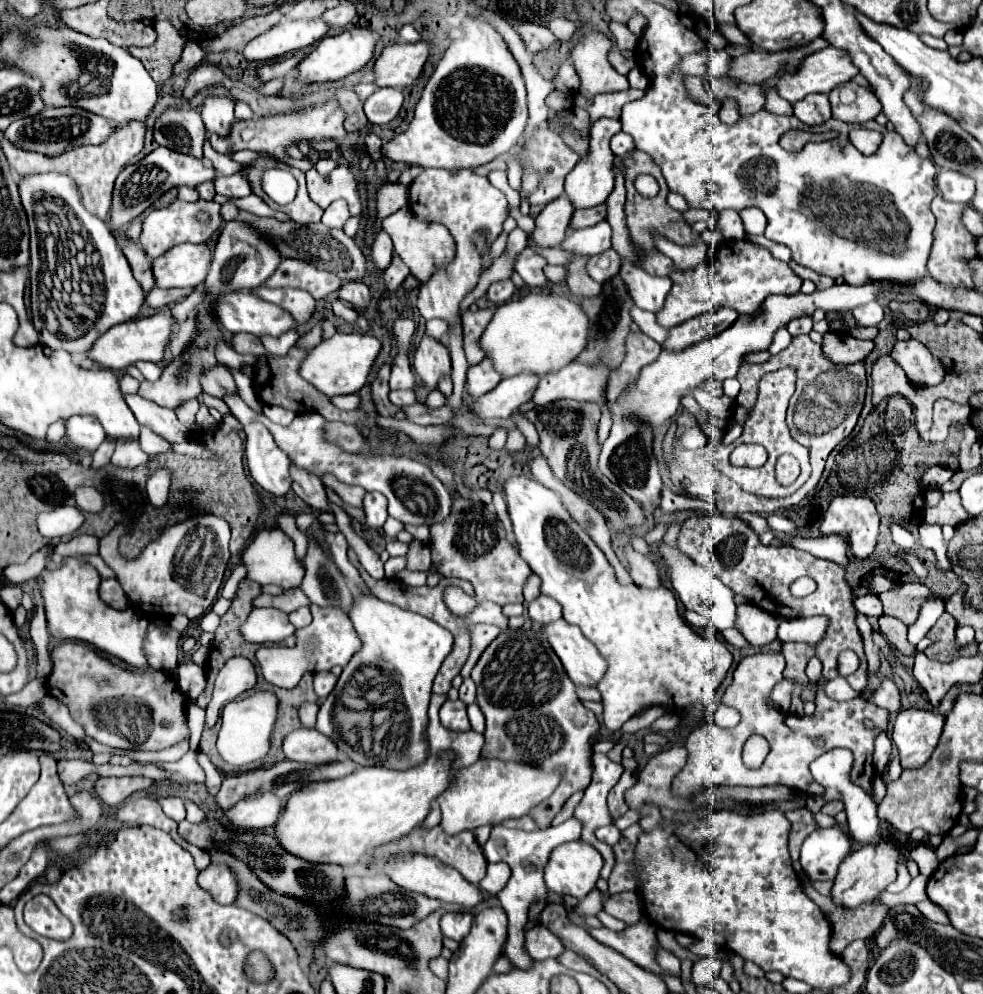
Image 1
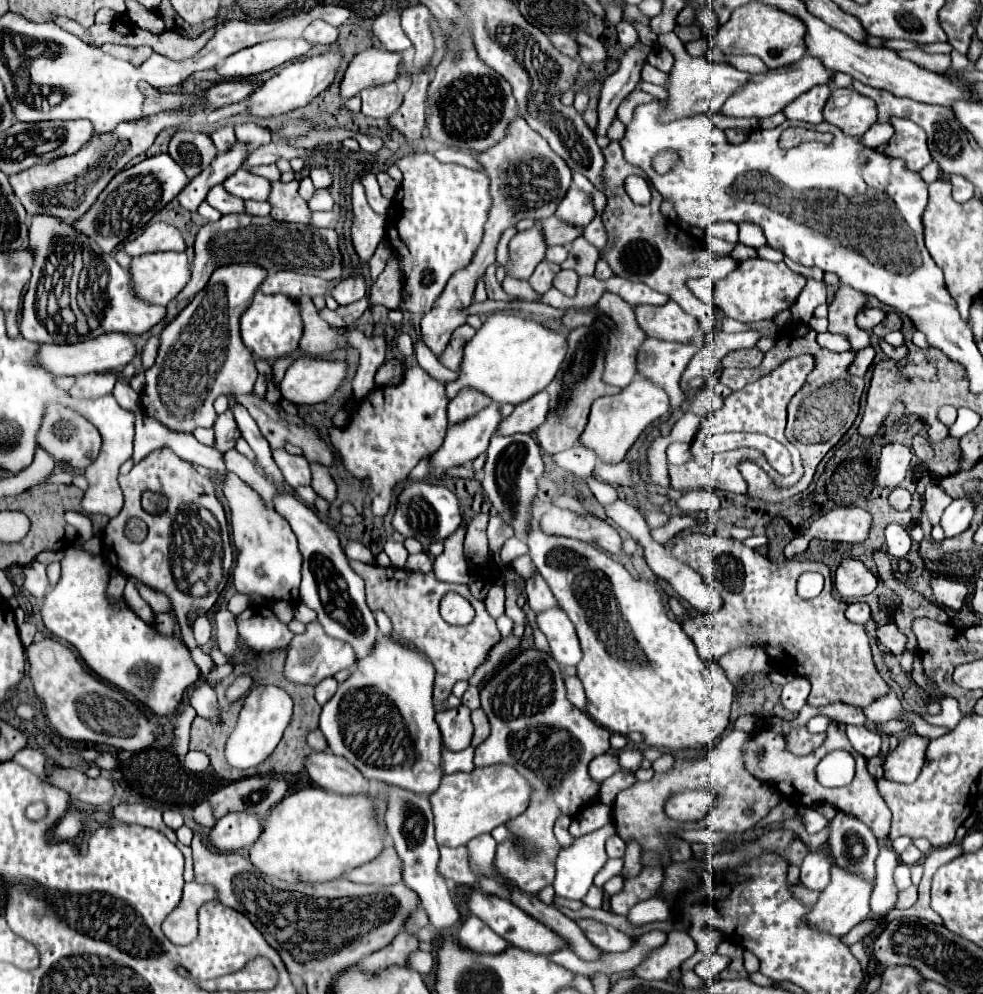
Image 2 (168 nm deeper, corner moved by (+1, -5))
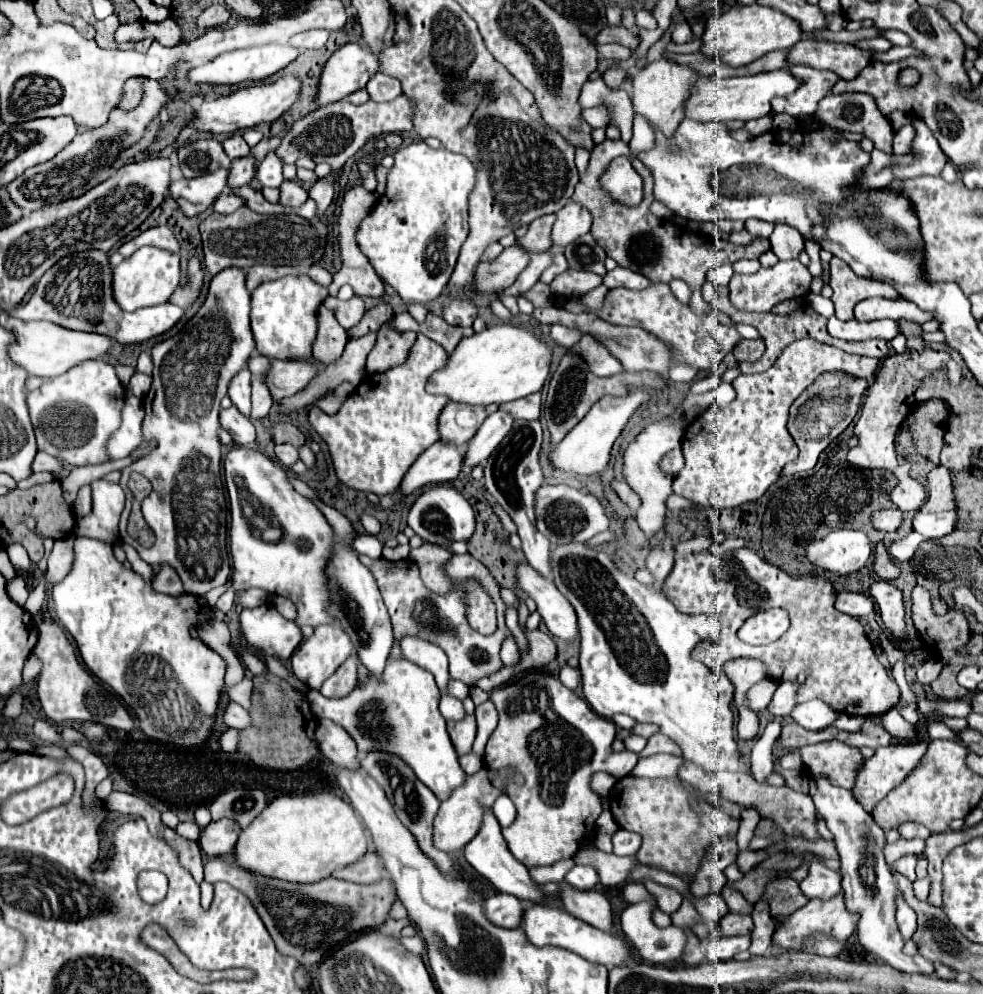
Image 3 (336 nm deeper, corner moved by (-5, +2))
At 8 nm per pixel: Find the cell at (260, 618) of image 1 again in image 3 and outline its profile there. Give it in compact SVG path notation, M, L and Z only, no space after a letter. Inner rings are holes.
M273 605L243 609L239 619L249 645L261 649L267 659L279 657L281 661L287 661L303 639L297 623L281 617Z

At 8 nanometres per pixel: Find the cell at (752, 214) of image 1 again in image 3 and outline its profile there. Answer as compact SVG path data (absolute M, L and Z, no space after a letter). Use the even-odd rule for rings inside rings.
M749 219L749 221L745 221L745 229L747 229L755 239L769 239L769 235L773 233L773 223L759 221L759 219Z

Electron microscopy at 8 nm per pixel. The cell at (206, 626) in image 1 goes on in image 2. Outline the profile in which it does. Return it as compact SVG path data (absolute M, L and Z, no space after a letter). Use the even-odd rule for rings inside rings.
M219 610L215 614L215 632L219 650L227 658L233 658L233 654L239 652L239 644L237 644L236 617L229 610Z

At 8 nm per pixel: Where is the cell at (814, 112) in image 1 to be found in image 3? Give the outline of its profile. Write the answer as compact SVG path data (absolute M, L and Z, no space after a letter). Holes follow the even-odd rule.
M791 65L793 75L801 81L801 87L787 97L773 99L773 113L787 113L791 117L813 115L819 107L819 101L833 89L839 77L831 71L817 71L807 65Z

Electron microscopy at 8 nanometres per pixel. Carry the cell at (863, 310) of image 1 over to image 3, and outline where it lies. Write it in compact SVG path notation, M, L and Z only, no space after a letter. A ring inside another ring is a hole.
M865 299L857 303L855 307L855 319L857 321L877 321L877 319L909 319L919 325L931 319L929 313L921 311L915 303L909 303L905 299Z

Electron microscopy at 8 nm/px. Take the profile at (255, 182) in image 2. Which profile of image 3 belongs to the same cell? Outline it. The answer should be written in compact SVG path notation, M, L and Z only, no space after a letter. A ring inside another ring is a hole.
M269 153L261 165L257 167L255 173L257 181L261 183L261 187L279 187L283 183L283 175L281 175L281 161L275 153Z

